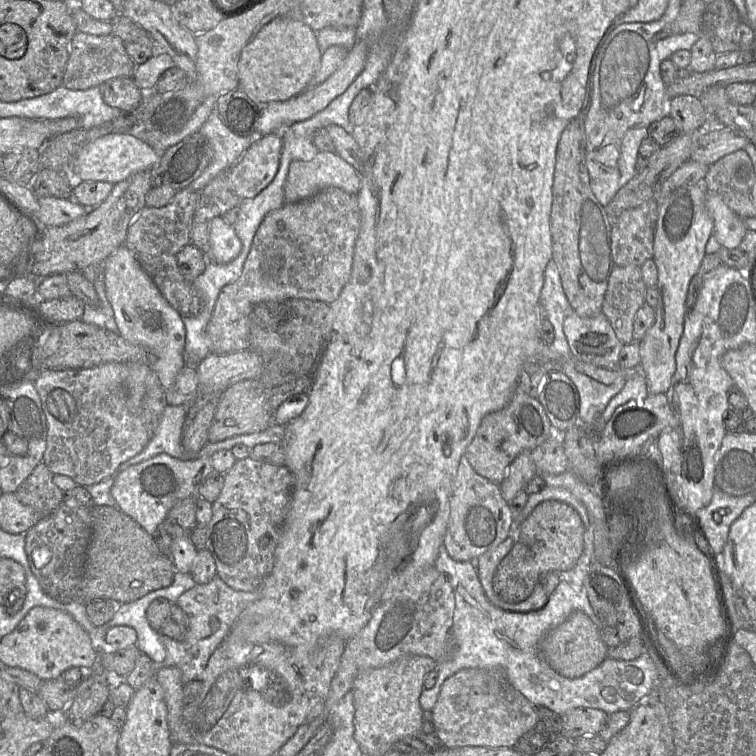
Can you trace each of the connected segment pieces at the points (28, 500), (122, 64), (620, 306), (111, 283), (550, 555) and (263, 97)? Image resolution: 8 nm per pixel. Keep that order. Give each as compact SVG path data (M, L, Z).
M39 463L16 491L18 499L43 516L52 514L62 503L64 492L53 482L53 473Z
M77 32L70 43L70 53L65 68L62 86L71 90L86 90L97 87L118 77L133 77L136 66L127 54L125 42L119 37L110 35L92 35Z
M615 266L612 270L601 313L607 317L623 344L630 344L634 340L634 319L645 303L646 290L639 266Z
M125 245L119 246L103 261L101 272L105 295L112 307L118 333L155 356L151 369L167 391L186 365L186 330L183 317L164 298L149 274Z
M546 486L528 498L533 510L520 524L518 540L500 562L493 577L494 590L507 603L527 599L543 573L571 570L583 553L585 528L590 526L586 507L564 488Z
M278 16L242 49L238 63L239 88L256 103L289 100L309 86L319 70L321 55L315 31L303 22Z

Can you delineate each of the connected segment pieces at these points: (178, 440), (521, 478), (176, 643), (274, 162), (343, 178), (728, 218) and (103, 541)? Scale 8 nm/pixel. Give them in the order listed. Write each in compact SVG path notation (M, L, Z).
M167 405L146 447L139 454L122 463L111 477L159 454L167 454L178 459L190 458L191 456L186 455L182 446L183 426L187 412L187 405Z
M531 451L520 453L509 465L506 476L500 484L502 496L508 505L536 475L537 468L532 459Z
M218 576L205 584L196 584L182 593L176 604L188 618L188 629L183 640L174 640L161 634L166 658L161 665L177 667L181 671L183 684L192 680L202 680L207 662L228 635L232 625L242 609L259 597L259 589L237 591L225 584Z
M281 133L255 138L229 168L232 189L241 200L253 198L274 179L283 148Z
M319 151L309 161L292 161L284 187L285 203L296 203L307 199L319 191L328 188L340 188L350 194L358 194L362 178L358 170L341 158L336 152Z
M707 191L706 208L714 223L713 235L723 248L738 248L748 230L743 219L735 214L715 192Z
M116 506L90 507L92 532L82 581L84 601L136 601L151 591L168 587L176 573L170 555L162 554L152 535Z

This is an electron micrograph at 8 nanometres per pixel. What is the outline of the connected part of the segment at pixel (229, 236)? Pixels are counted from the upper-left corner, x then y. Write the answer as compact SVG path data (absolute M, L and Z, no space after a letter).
M216 217L209 224L208 260L225 264L234 260L242 251L242 242L233 225L226 223L222 217Z

